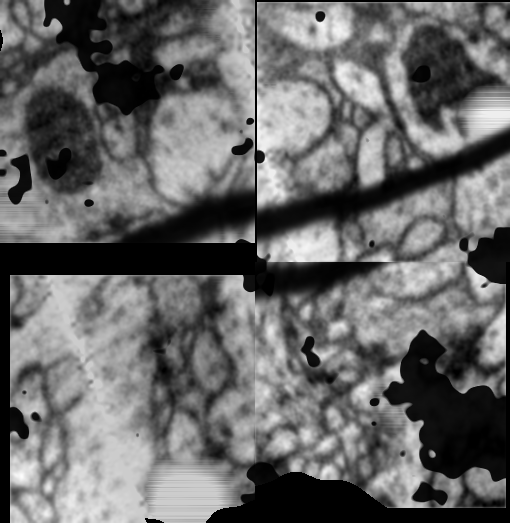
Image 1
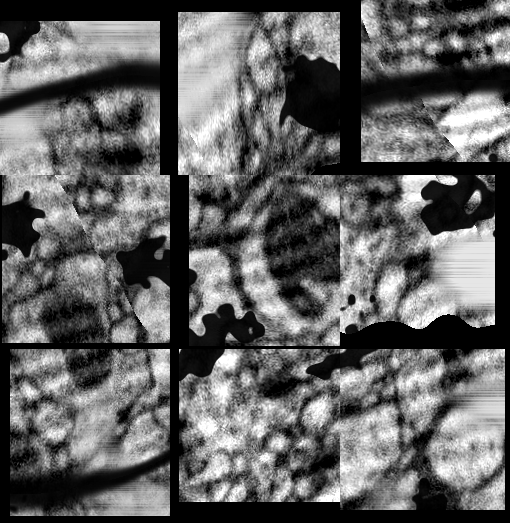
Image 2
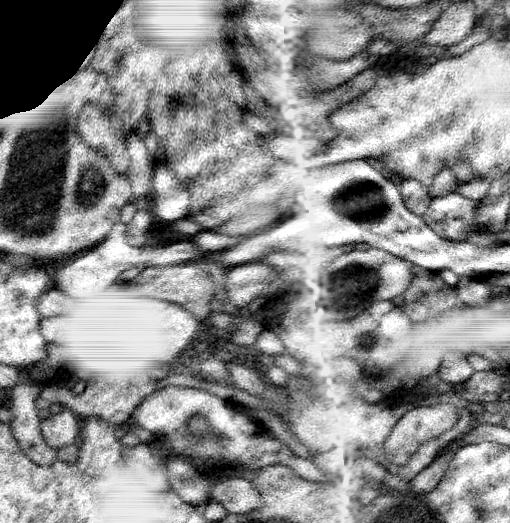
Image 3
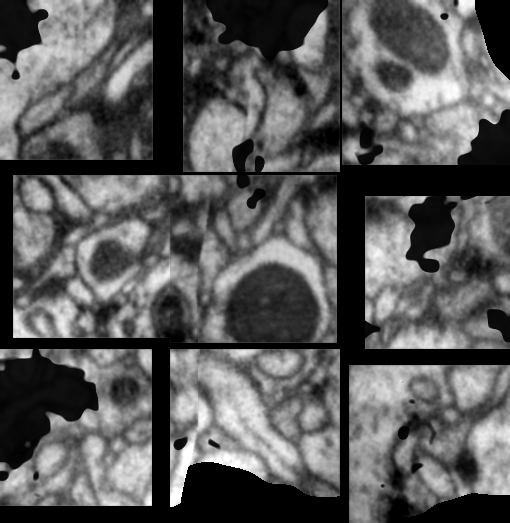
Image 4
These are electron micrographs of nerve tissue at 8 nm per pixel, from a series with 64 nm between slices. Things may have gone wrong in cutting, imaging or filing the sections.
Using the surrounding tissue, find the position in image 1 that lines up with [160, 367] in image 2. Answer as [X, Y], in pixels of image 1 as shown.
[165, 181]

